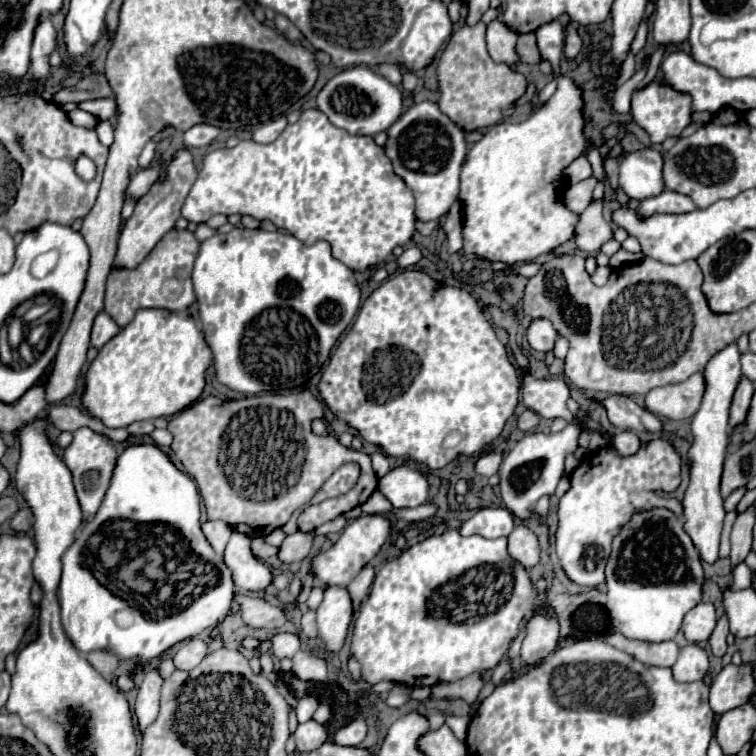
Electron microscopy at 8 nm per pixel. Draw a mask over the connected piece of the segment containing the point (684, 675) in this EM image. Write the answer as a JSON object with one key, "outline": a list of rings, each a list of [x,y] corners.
{"outline":[[[688,644],[686,648],[682,648],[676,664],[672,666],[676,682],[698,682],[706,676],[706,672],[708,672],[708,656],[696,644]]]}

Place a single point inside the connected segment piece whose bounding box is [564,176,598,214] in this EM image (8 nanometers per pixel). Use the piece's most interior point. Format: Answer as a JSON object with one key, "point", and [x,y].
{"point":[578,196]}

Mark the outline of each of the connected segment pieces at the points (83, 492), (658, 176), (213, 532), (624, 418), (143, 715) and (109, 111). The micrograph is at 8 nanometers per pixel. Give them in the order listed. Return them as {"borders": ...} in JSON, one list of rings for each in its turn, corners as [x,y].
{"borders":[[[[80,428],[80,430],[74,432],[72,444],[64,450],[64,464],[70,468],[70,472],[74,476],[76,496],[78,496],[80,508],[84,512],[84,522],[82,524],[86,524],[98,512],[98,508],[104,500],[104,494],[108,490],[108,484],[112,480],[112,472],[116,468],[116,448],[112,446],[110,440],[106,440],[104,436],[94,434],[90,428]]],[[[644,148],[626,154],[620,162],[620,188],[638,202],[664,192],[660,152]]],[[[206,520],[206,522],[202,522],[202,532],[208,538],[208,542],[212,544],[212,548],[216,550],[216,554],[222,556],[224,546],[232,534],[232,528],[228,528],[228,524],[224,524],[222,520]]],[[[606,396],[600,400],[600,406],[606,410],[608,420],[618,428],[648,432],[658,432],[662,428],[660,420],[654,414],[640,408],[626,396]]],[[[148,670],[144,676],[144,682],[138,690],[138,698],[136,698],[136,706],[134,706],[134,714],[138,718],[140,732],[144,732],[144,728],[148,728],[158,716],[160,688],[162,688],[162,678],[160,678],[158,670]]],[[[112,98],[84,100],[84,102],[78,102],[78,108],[84,110],[84,112],[90,112],[96,118],[102,118],[102,120],[108,120],[108,118],[112,118],[116,114],[116,102]]]]}

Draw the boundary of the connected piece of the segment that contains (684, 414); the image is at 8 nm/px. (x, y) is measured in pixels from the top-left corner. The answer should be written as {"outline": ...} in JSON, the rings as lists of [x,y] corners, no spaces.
{"outline":[[[694,374],[680,384],[650,390],[646,396],[646,408],[670,420],[684,420],[692,418],[698,412],[702,396],[704,396],[704,376]]]}

